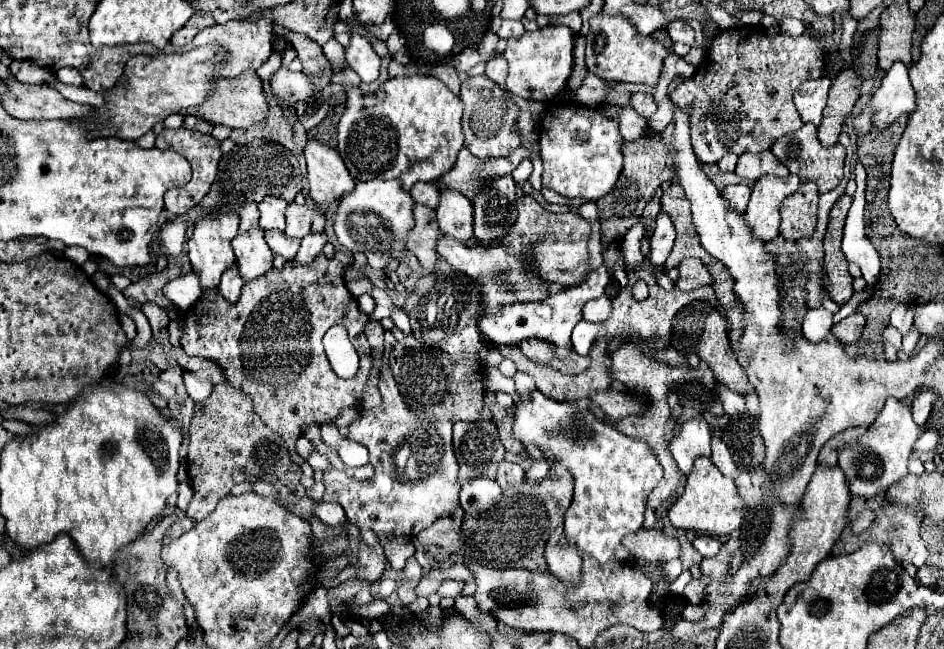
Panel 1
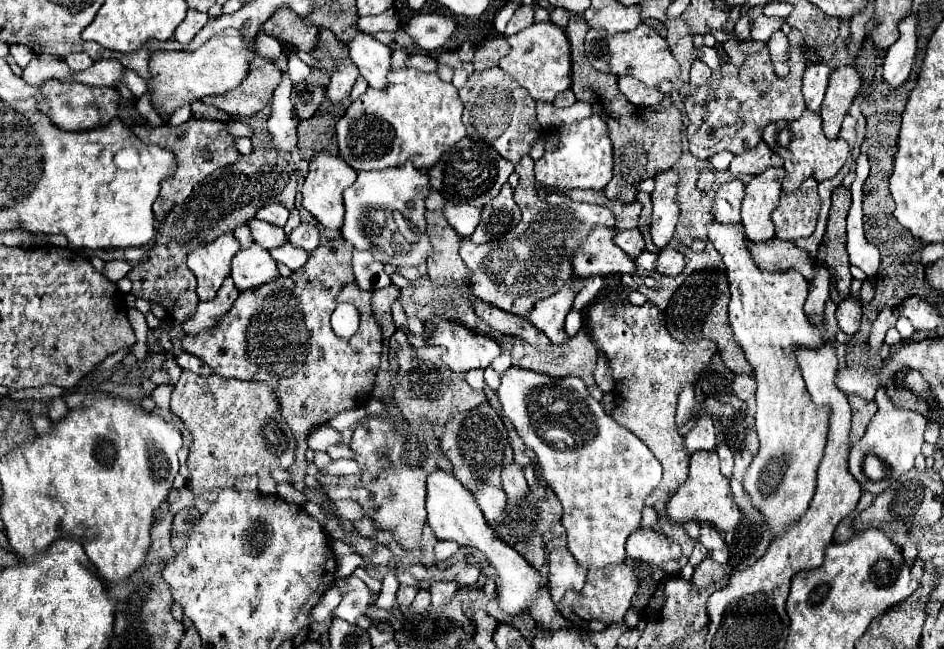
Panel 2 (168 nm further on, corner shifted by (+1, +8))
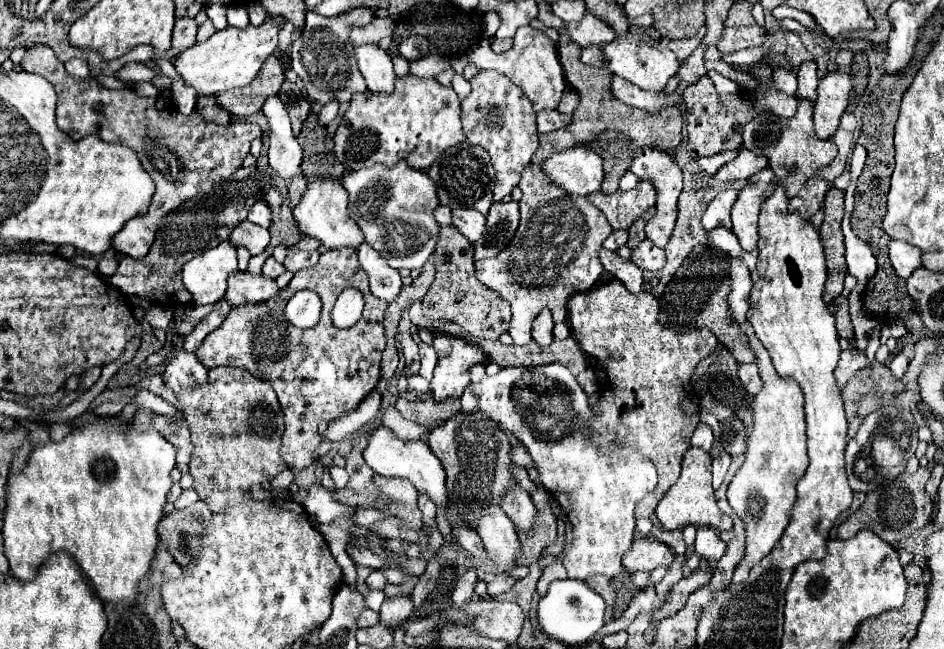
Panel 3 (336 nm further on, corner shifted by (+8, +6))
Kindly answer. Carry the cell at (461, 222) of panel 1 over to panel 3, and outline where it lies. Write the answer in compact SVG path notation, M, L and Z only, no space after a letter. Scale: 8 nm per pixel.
M452 209L452 219L456 229L470 241L476 243L484 235L484 225L486 225L486 215L474 209Z

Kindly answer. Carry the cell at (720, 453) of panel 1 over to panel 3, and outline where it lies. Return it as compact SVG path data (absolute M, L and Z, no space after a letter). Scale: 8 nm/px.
M720 453L718 457L714 457L712 461L712 471L714 471L714 489L718 489L724 481L724 475L728 471L730 465L730 455L728 453Z

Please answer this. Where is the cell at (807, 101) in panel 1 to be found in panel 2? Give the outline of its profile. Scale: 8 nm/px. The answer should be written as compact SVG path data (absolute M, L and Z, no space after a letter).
M823 63L819 65L809 65L803 73L803 97L805 97L805 107L813 113L819 111L821 101L825 97L827 89L827 79L829 79L831 69Z

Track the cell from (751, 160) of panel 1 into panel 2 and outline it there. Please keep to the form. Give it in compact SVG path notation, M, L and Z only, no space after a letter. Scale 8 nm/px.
M761 141L757 147L753 147L751 151L745 151L741 155L735 155L735 159L729 165L729 171L733 175L737 173L745 173L745 175L759 175L763 173L767 167L783 167L783 159L773 153L765 141Z

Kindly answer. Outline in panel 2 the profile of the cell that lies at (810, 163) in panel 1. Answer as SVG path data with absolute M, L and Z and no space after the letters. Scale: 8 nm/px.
M807 109L795 121L777 121L767 125L763 129L763 141L785 161L787 175L783 179L783 191L797 189L797 185L801 185L801 181L805 181L807 177L815 177L819 183L833 179L849 157L847 141L841 137L827 139L821 129L821 117Z

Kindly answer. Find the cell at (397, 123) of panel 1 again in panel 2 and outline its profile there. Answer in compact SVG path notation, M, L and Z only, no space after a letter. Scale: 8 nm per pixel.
M397 69L387 75L389 85L385 89L367 89L357 101L349 105L345 115L337 123L337 141L339 153L349 167L355 171L371 171L371 169L387 169L395 165L405 165L411 161L415 169L431 169L439 161L439 157L451 149L459 139L463 139L465 125L461 121L463 103L455 85L439 79L437 73L423 73L417 69Z

